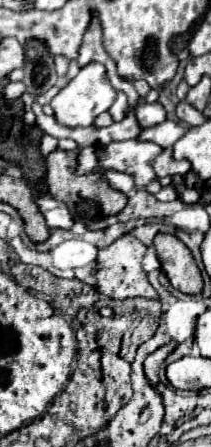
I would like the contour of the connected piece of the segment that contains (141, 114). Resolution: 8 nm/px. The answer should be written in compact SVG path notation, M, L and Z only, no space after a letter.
M141 103L135 109L135 117L139 121L139 127L153 127L165 121L165 109L159 103Z

